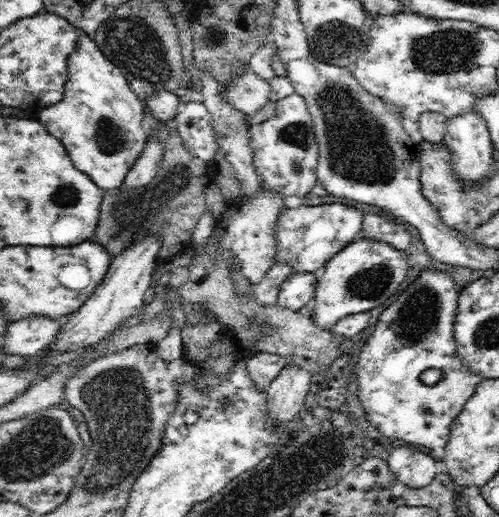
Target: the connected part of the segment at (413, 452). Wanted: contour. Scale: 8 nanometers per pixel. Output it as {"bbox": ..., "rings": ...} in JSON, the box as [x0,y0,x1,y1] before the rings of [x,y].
{"bbox":[386,446,437,488],"rings":[[[399,446],[391,449],[386,461],[389,471],[400,485],[421,488],[428,485],[437,474],[436,460],[416,446]]]}

